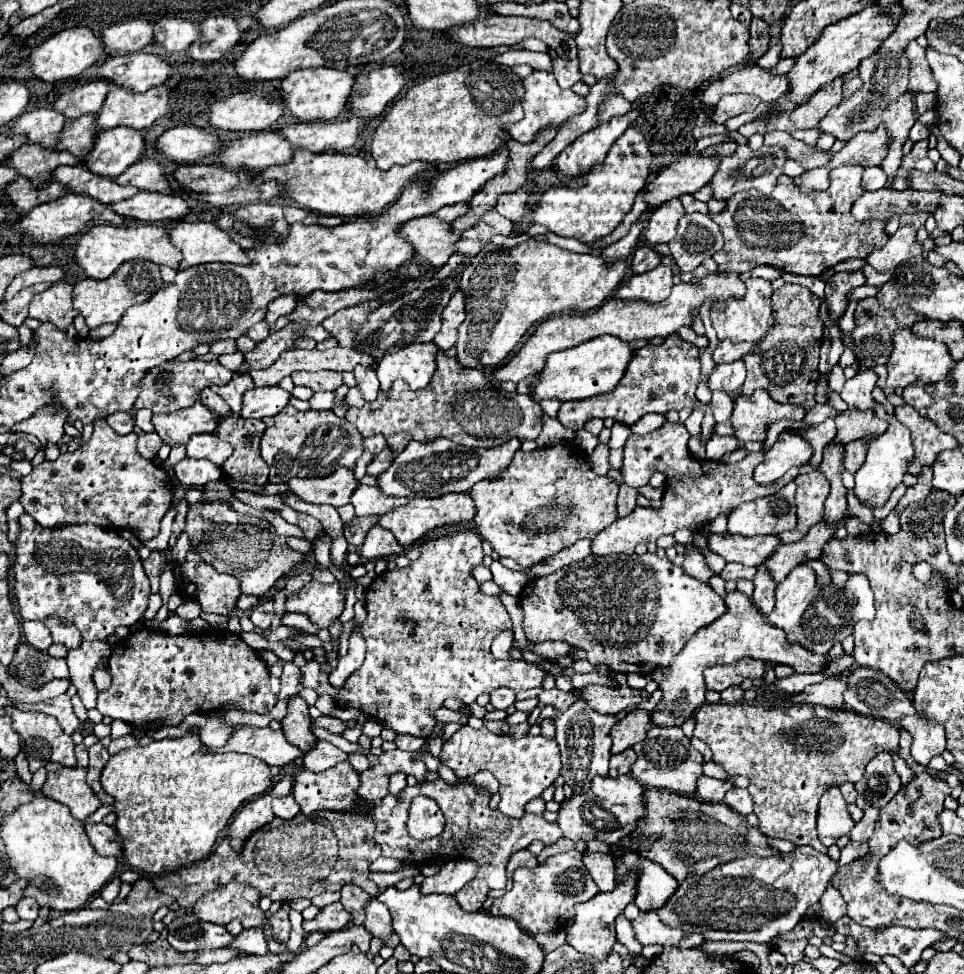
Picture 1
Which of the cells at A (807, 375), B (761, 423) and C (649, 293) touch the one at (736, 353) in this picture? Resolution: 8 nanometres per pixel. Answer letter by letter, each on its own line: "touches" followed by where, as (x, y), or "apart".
A: touches (749, 350)
B: apart
C: apart

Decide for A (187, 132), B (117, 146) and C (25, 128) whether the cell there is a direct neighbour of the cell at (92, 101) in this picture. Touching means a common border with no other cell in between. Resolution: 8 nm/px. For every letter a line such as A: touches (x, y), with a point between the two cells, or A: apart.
A: apart
B: apart
C: touches (59, 113)

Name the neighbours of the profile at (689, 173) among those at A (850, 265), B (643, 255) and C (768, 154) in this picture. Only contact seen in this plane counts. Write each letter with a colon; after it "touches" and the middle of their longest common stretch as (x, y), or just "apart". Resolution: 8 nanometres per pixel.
A: apart
B: apart
C: touches (715, 170)

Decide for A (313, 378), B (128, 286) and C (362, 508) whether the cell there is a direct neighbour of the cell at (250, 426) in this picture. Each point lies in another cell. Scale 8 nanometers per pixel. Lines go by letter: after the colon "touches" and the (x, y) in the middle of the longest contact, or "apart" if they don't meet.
A: apart
B: apart
C: apart

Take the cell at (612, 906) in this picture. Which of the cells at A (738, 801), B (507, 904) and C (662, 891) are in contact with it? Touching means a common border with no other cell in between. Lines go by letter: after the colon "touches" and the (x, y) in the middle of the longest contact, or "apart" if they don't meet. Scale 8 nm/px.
A: apart
B: touches (577, 904)
C: touches (636, 886)

